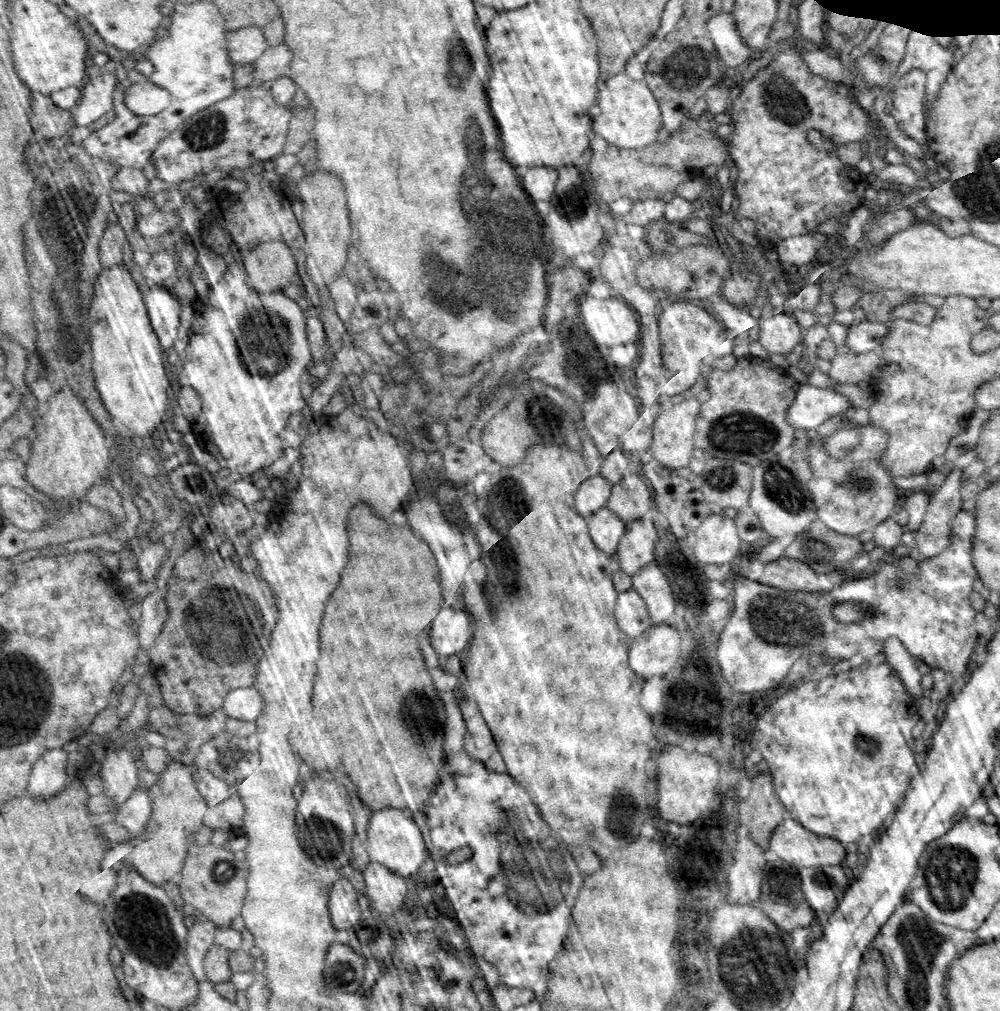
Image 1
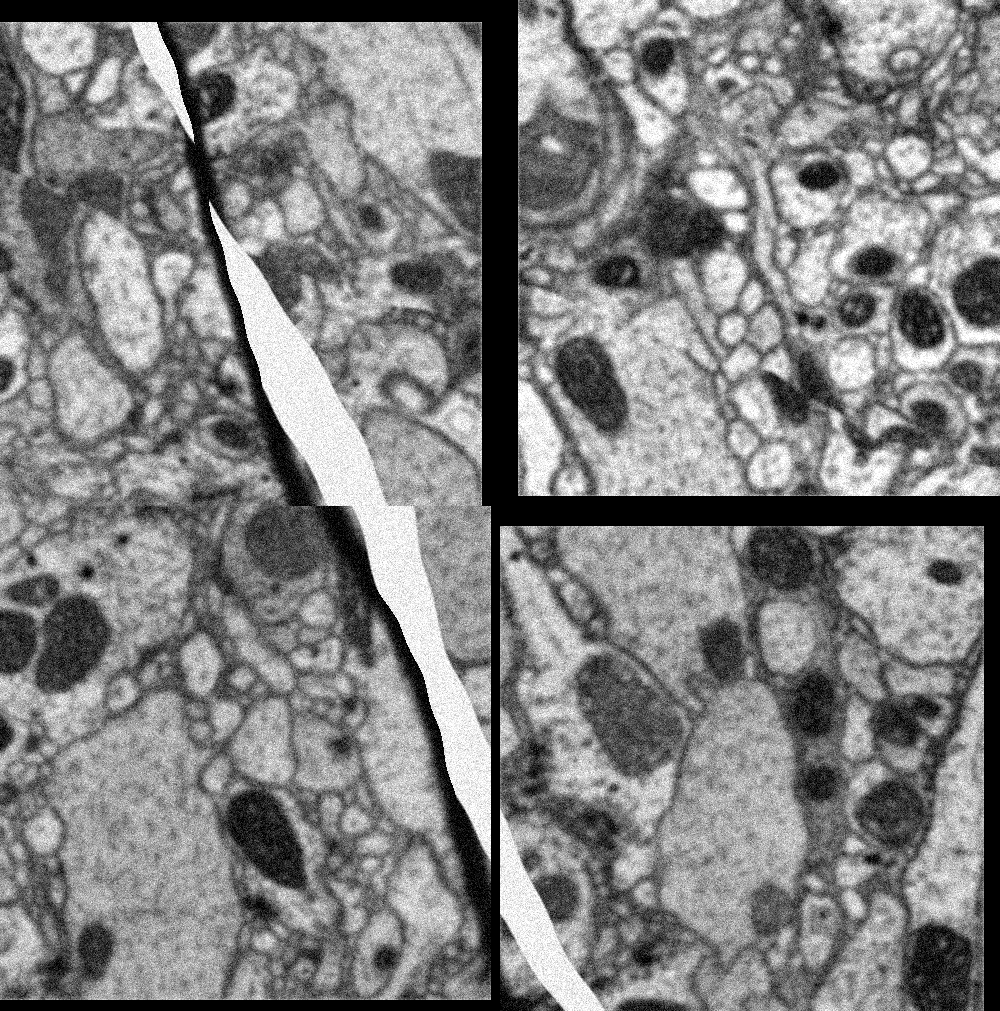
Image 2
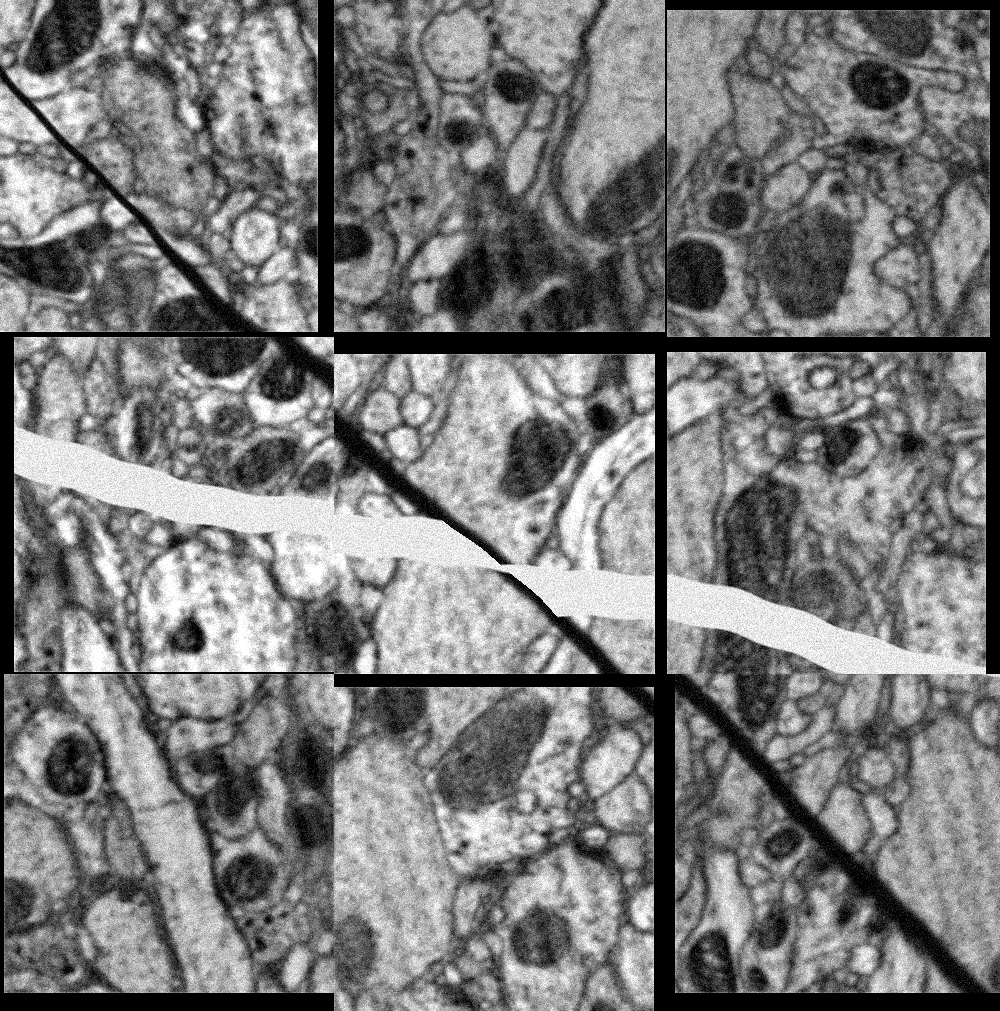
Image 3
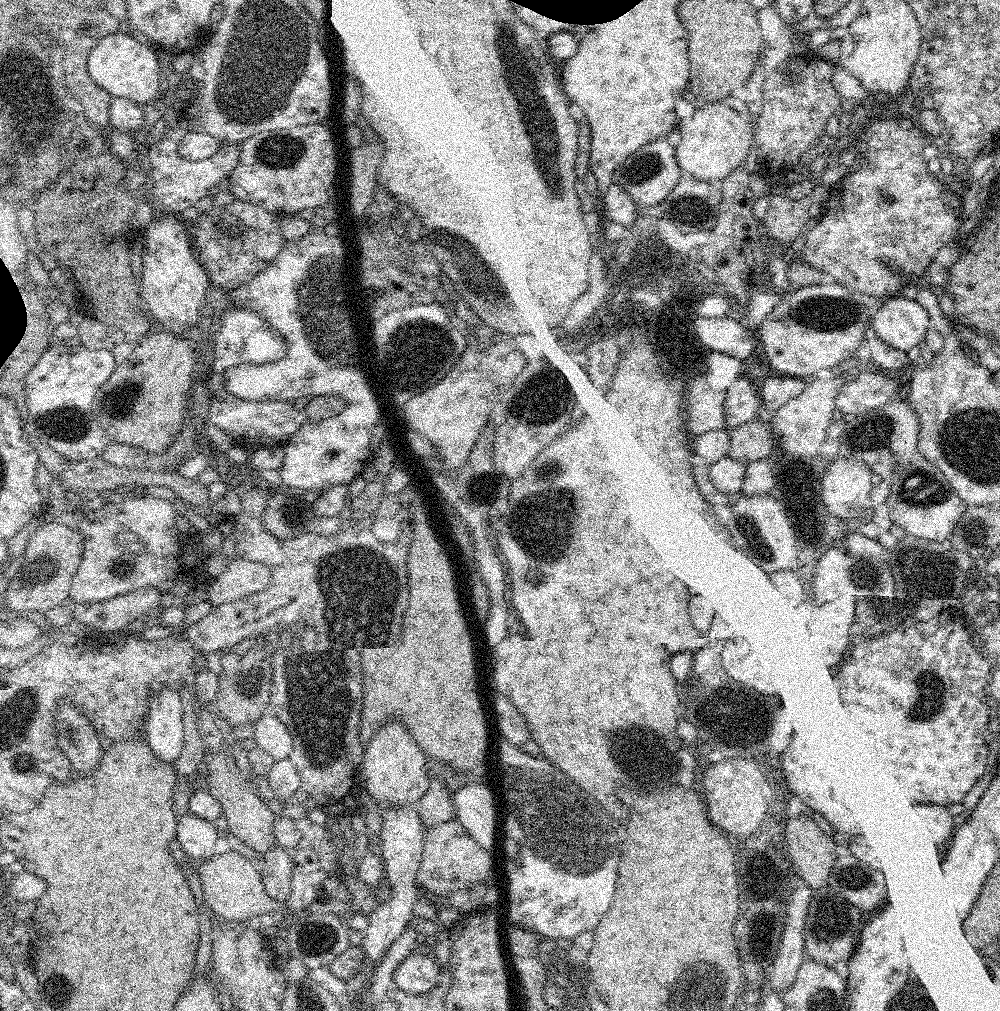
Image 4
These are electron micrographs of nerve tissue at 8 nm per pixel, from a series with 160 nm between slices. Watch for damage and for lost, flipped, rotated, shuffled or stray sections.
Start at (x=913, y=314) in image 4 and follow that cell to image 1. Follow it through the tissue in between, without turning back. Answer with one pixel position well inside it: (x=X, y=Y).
(x=778, y=333)

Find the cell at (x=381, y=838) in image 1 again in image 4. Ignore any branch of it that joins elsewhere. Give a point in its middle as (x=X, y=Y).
(x=481, y=807)

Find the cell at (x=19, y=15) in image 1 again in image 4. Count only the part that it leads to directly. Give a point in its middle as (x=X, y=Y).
(x=125, y=69)

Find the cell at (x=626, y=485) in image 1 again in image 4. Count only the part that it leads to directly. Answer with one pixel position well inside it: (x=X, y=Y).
(x=750, y=442)

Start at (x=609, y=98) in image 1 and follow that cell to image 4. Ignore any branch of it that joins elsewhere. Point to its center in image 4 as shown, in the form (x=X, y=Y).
(x=714, y=142)

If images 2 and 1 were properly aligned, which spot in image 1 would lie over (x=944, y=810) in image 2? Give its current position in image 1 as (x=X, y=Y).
(x=812, y=983)

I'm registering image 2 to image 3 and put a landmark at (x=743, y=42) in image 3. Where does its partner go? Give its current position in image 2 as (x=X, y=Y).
(x=339, y=49)

